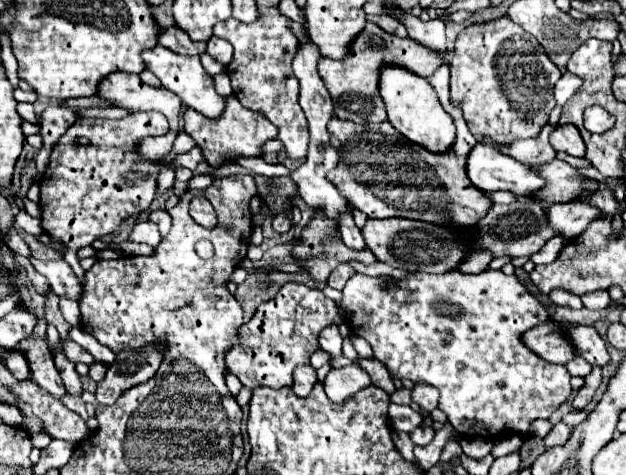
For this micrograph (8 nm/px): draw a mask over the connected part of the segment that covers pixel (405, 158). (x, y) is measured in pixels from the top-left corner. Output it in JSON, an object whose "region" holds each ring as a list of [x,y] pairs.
{"region":[[[441,66],[431,78],[429,84],[439,94],[445,110],[453,116],[457,126],[457,140],[451,148],[451,154],[431,154],[413,142],[407,142],[399,132],[393,130],[389,122],[369,124],[367,132],[361,132],[361,126],[353,122],[333,118],[329,122],[329,134],[337,136],[341,142],[339,164],[327,174],[339,192],[369,218],[391,218],[403,216],[411,220],[423,220],[447,228],[463,228],[471,232],[479,226],[479,220],[489,212],[493,202],[467,178],[467,156],[477,144],[473,134],[467,130],[459,110],[451,110],[449,102],[449,66]]]}

